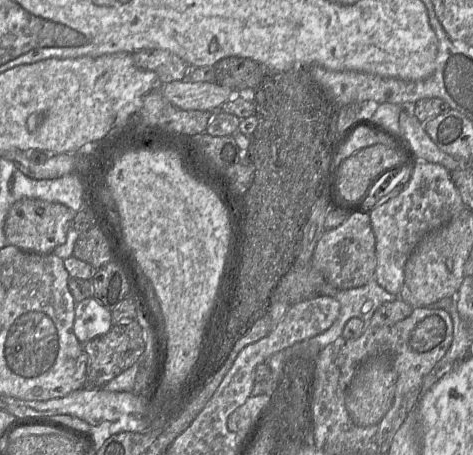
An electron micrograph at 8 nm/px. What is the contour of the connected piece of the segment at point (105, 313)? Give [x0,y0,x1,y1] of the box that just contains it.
[73,296,113,345]

